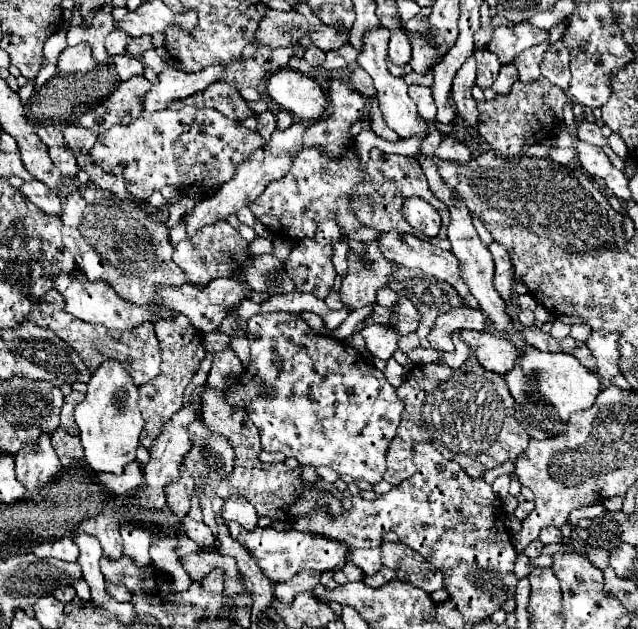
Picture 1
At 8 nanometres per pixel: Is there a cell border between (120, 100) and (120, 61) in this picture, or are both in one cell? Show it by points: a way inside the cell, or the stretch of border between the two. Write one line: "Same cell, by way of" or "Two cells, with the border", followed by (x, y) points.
Two cells, with the border (122, 82), (126, 81), (127, 79), (130, 79), (131, 77), (134, 77), (135, 75), (144, 74)

